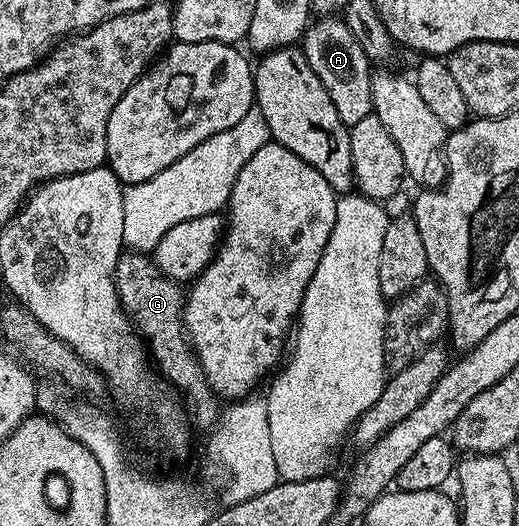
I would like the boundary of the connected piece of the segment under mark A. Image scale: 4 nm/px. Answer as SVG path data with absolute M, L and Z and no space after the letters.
M322 16L311 21L302 36L300 48L312 72L320 76L320 84L328 88L328 96L332 96L332 104L336 104L336 112L346 126L355 126L373 111L370 57L364 52L364 48L360 48L356 36L352 36L341 17Z

